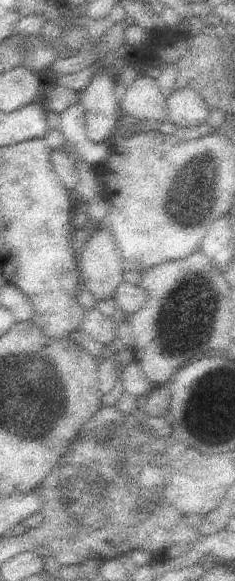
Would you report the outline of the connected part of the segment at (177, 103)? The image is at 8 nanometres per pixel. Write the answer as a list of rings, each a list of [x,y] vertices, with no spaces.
[[[191,88],[174,90],[166,99],[167,121],[184,128],[194,128],[206,122],[209,110],[204,98]]]

